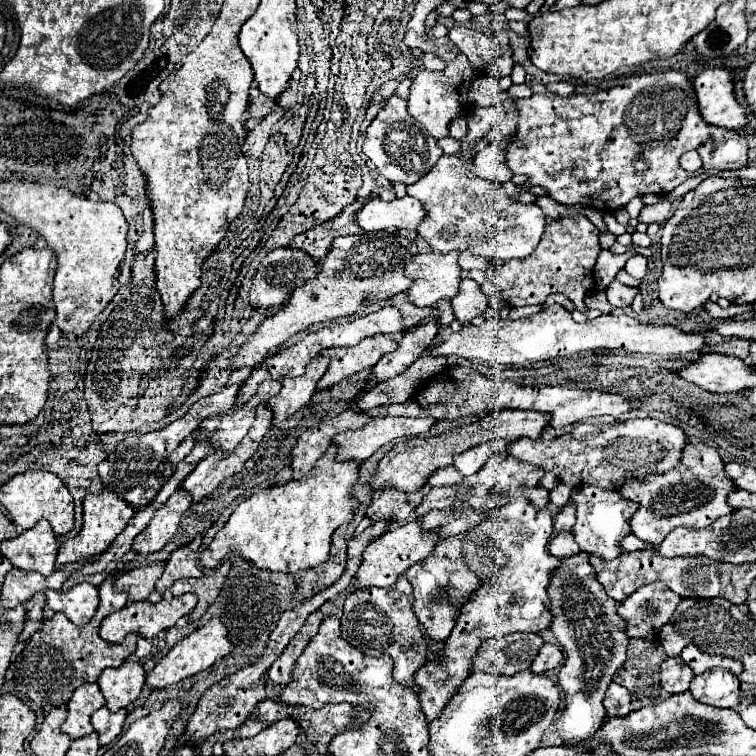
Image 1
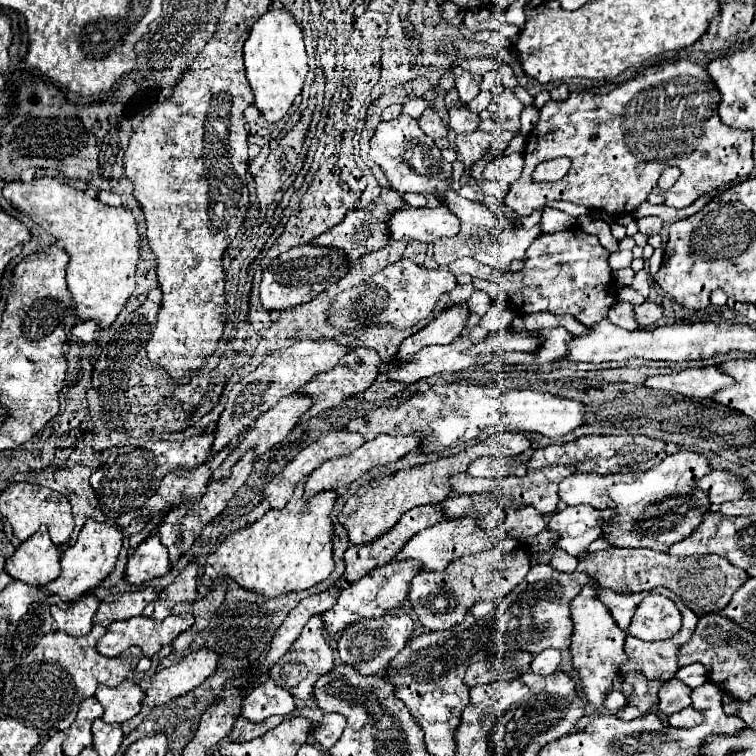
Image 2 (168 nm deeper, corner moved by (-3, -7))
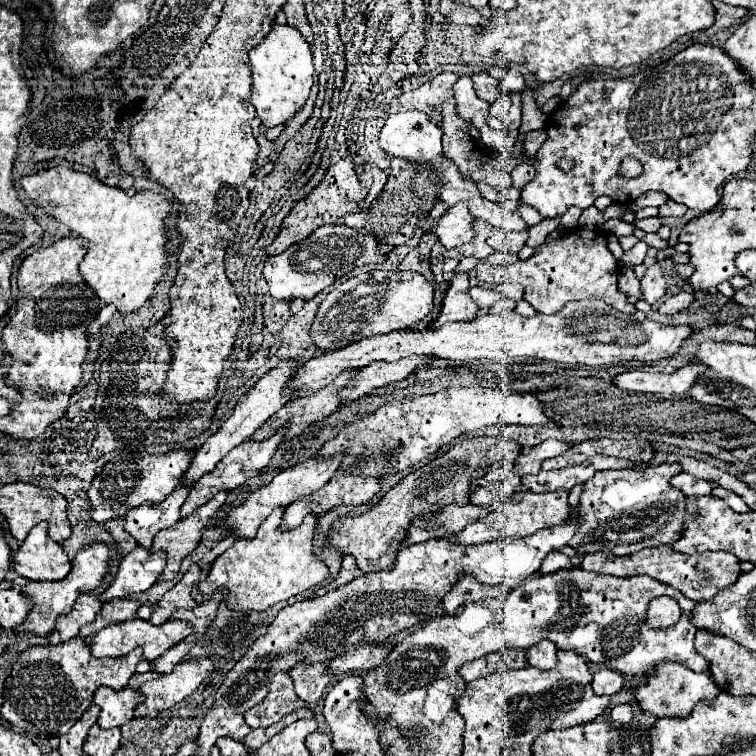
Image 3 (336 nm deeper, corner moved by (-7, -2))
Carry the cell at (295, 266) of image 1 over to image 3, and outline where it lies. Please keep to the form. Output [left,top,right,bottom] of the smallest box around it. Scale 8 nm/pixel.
[265,225,385,299]

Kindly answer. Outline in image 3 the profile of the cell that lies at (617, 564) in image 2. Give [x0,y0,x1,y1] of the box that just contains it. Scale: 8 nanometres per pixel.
[581,545,743,601]

